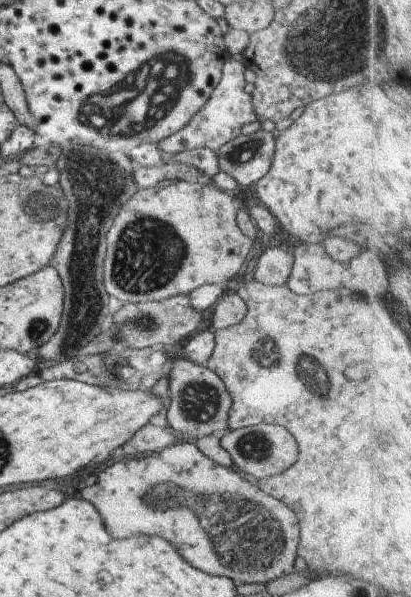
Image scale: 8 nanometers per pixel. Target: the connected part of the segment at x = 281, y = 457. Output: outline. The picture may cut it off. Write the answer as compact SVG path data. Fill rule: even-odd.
M272 424L250 425L239 429L232 429L219 438L220 446L230 455L234 466L246 474L250 474L253 480L280 474L292 462L296 460L296 442L288 434L288 430Z

